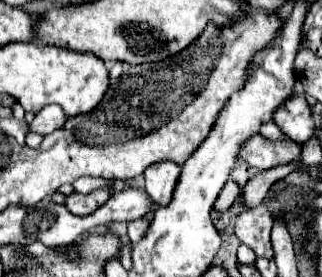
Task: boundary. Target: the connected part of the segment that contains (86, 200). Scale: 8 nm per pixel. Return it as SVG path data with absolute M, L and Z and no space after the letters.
M99 189L99 191L91 191L87 195L81 193L71 193L65 199L65 207L73 213L73 215L89 215L95 209L99 209L107 199L111 197L111 191L107 189Z

